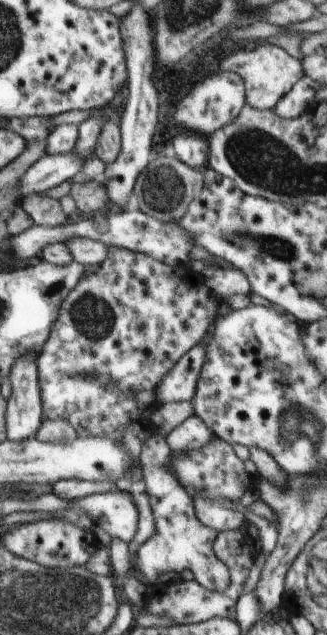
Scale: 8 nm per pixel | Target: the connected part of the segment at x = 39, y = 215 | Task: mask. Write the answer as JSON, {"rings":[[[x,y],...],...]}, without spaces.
{"rings":[[[43,194],[25,196],[18,204],[35,226],[52,228],[68,221],[58,200]]]}

